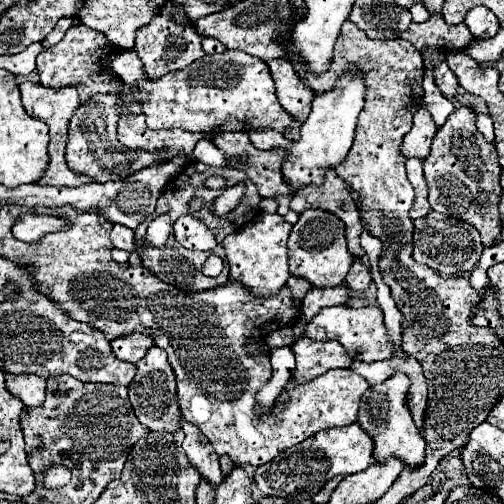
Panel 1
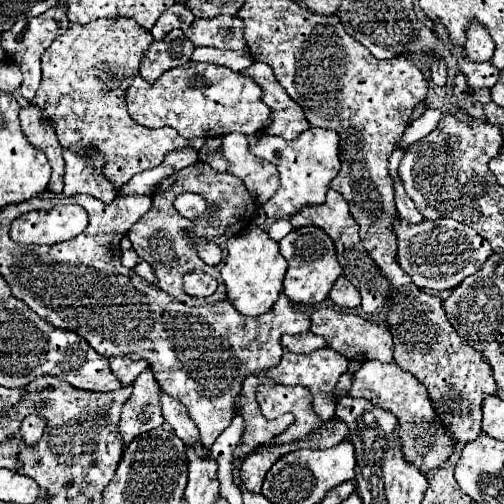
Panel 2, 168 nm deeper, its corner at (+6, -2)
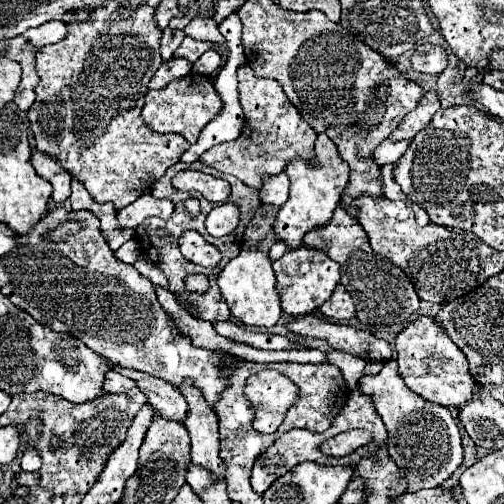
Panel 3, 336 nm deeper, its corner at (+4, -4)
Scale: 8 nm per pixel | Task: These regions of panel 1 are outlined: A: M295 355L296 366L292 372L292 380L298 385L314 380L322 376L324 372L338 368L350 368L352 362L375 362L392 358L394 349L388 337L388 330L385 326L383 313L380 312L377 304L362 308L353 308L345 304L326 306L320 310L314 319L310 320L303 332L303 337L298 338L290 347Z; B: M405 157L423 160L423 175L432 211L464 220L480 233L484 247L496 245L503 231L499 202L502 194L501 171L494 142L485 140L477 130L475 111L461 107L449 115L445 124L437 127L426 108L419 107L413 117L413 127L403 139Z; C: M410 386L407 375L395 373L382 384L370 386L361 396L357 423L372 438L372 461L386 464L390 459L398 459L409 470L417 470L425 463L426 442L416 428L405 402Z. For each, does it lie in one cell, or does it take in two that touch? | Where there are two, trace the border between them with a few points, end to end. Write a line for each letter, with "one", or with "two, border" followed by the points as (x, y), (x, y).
A: two, border (303, 337), (306, 336), (317, 340), (334, 339), (344, 348), (353, 361)
B: two, border (438, 127), (432, 136), (429, 151), (423, 160)
C: one

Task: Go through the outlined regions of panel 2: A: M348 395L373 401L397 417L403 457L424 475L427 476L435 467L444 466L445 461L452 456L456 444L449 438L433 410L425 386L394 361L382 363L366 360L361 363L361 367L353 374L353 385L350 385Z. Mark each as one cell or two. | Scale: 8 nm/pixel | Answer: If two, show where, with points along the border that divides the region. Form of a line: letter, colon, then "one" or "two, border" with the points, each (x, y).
A: one

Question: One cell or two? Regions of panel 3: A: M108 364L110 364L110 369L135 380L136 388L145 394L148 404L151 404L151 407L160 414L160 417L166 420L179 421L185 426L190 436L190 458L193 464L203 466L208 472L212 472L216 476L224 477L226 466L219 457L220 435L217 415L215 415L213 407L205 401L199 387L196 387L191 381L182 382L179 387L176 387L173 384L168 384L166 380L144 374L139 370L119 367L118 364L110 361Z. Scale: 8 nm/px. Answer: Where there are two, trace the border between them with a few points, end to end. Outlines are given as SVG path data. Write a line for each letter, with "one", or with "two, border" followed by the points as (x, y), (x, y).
A: two, border (178, 387), (177, 389), (186, 403), (186, 415), (182, 422)

